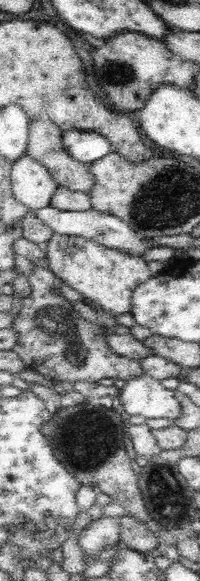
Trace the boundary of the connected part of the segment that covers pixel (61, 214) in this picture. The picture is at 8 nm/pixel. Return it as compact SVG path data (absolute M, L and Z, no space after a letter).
M47 206L39 211L35 211L35 217L47 224L54 233L65 236L81 236L87 240L94 240L97 244L106 246L107 248L119 249L121 252L126 252L139 258L142 258L141 256L147 250L151 250L151 248L157 246L157 244L153 243L153 237L139 235L137 231L131 230L131 227L127 223L124 223L123 220L117 218L117 216L93 209L89 211L71 212L69 210L57 210L57 208Z

